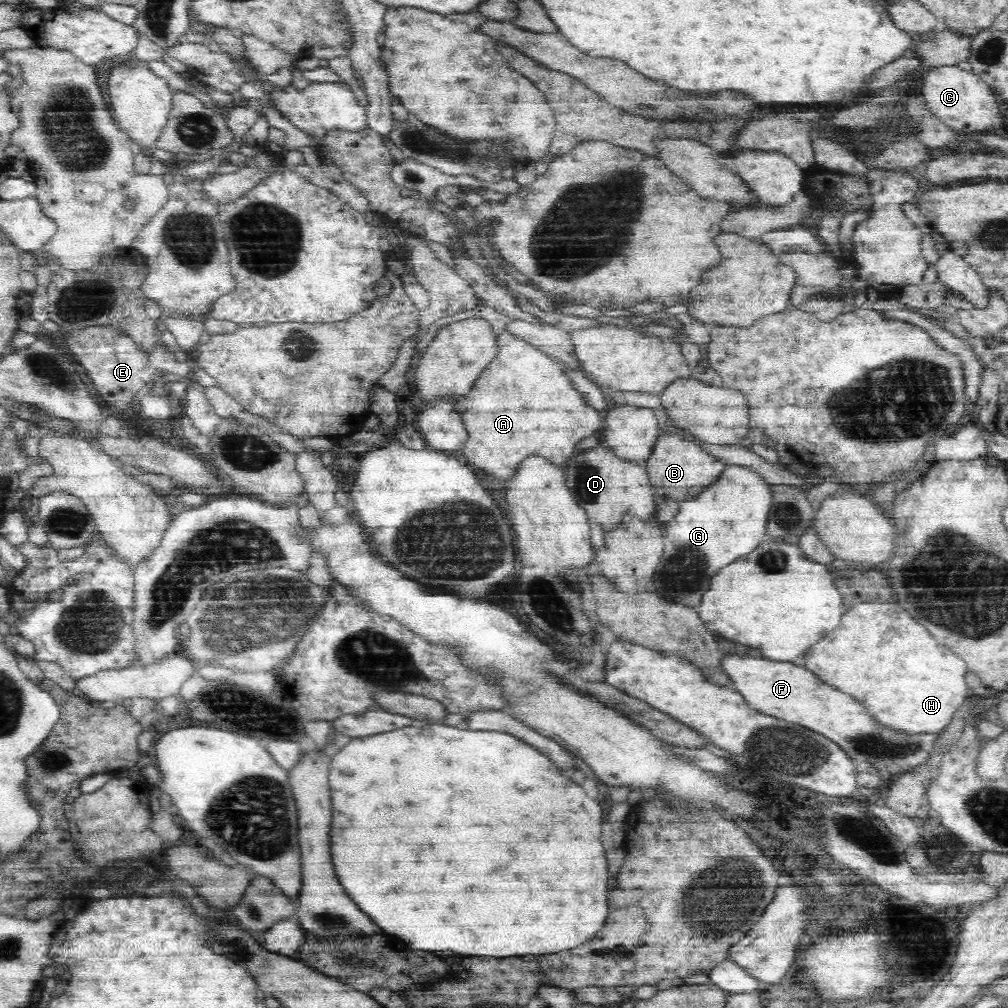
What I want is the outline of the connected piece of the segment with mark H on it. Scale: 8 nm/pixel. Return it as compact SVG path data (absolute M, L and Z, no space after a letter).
M872 600L855 604L842 616L840 626L828 632L820 642L816 642L816 646L810 646L801 661L824 682L862 702L878 727L908 736L941 733L950 724L956 708L968 694L964 681L966 661L957 652L952 652L950 647L938 646L936 638L898 602L881 603Z

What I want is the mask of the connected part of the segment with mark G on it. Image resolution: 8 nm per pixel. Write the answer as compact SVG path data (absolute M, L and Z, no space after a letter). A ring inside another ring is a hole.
M728 464L712 484L702 487L696 496L679 501L680 510L674 516L674 520L663 524L664 534L668 538L664 537L664 556L654 574L656 592L663 598L671 599L672 602L682 602L686 606L696 607L708 590L710 578L718 572L718 568L722 568L728 562L734 562L744 554L750 554L762 541L768 539L766 524L771 514L772 500L774 500L772 484L766 482L763 476L748 466Z

